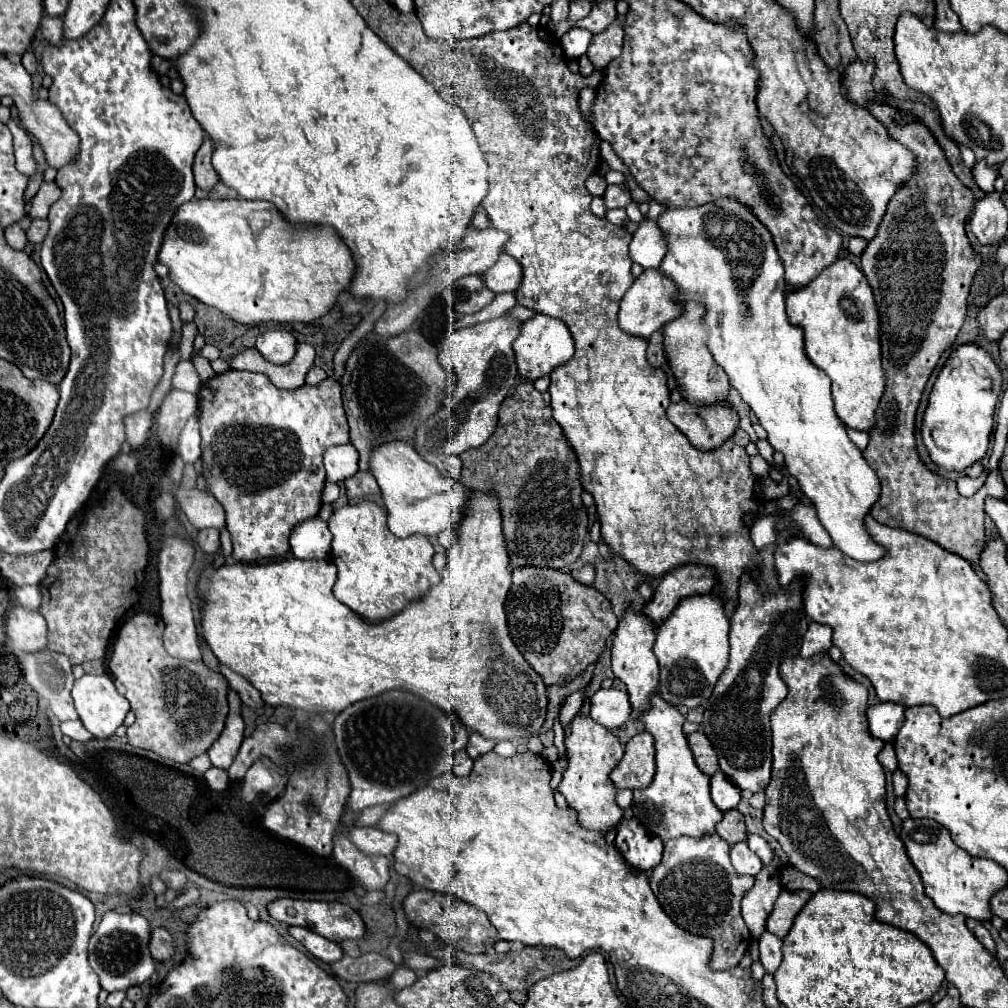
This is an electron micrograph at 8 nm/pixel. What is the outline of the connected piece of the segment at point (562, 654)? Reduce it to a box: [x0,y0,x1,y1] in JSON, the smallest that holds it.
[505,568,617,686]

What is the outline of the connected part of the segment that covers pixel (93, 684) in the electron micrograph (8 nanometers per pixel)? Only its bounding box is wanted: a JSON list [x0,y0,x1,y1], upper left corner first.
[73,674,129,738]

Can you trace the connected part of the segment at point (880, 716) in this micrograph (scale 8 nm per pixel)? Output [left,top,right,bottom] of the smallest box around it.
[867,702,905,742]

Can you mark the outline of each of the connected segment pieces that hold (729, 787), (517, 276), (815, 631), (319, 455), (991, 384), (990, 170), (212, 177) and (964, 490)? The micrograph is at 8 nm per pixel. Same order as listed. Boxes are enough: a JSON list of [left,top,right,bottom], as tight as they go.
[[711,770,741,812],[483,254,521,294],[801,622,831,658],[197,370,349,562],[921,344,1001,472],[971,162,999,192],[193,138,219,192],[957,476,985,496]]

